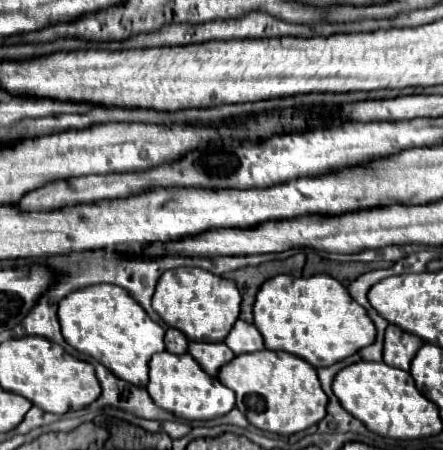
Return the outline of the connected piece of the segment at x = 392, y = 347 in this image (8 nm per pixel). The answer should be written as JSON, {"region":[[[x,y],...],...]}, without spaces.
{"region":[[[389,325],[385,331],[385,349],[383,349],[383,361],[391,367],[409,371],[409,365],[415,357],[415,353],[421,347],[421,339],[417,335],[411,335],[397,325]]]}

